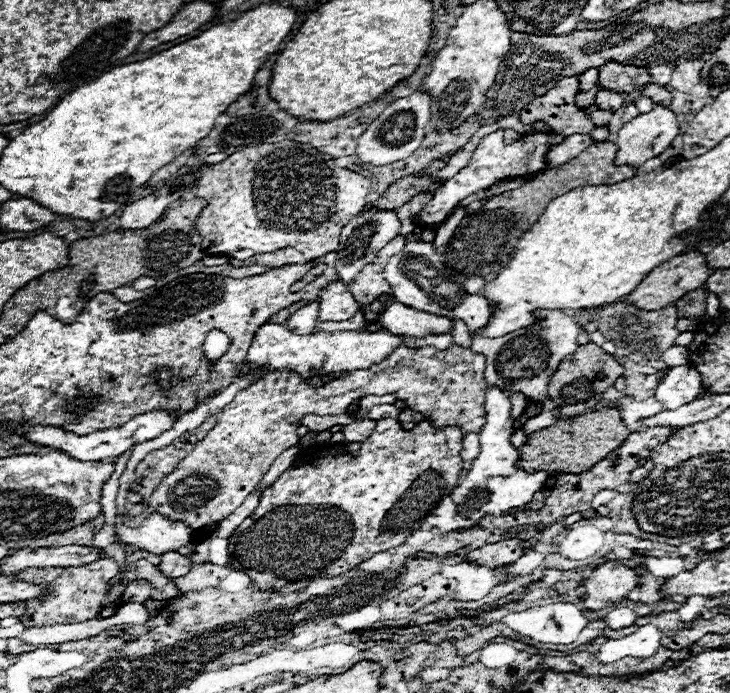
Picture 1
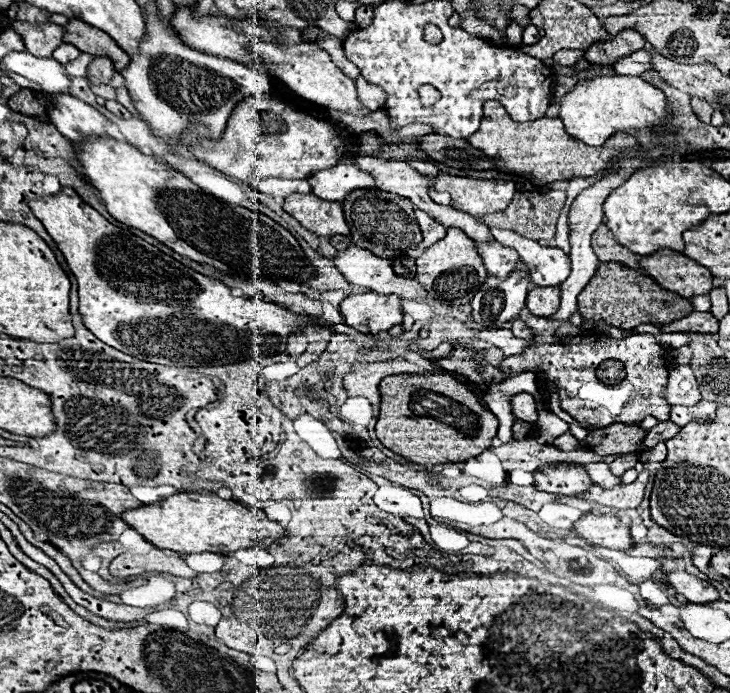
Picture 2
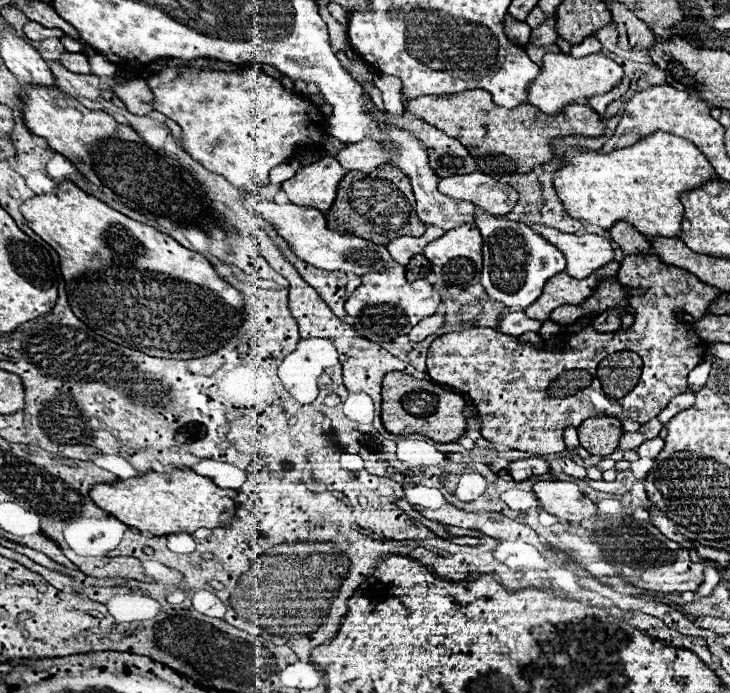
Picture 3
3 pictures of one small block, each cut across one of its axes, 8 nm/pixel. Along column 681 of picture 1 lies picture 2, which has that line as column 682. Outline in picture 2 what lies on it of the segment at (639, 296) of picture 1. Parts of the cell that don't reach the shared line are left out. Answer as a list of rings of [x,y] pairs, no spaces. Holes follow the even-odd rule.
[[[660,250],[640,260],[640,266],[666,290],[680,296],[704,296],[712,290],[712,274],[674,250]]]

